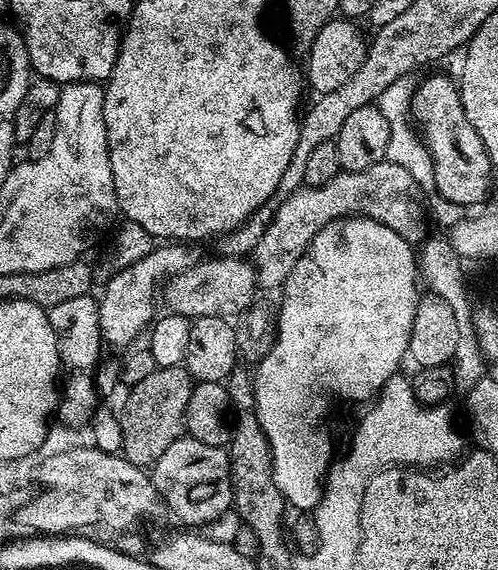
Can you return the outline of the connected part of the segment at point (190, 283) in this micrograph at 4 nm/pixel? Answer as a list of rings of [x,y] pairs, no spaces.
[[[245,258],[210,259],[207,263],[195,262],[189,271],[174,275],[165,284],[164,299],[171,312],[185,315],[193,321],[200,317],[235,317],[254,299],[256,268]]]

